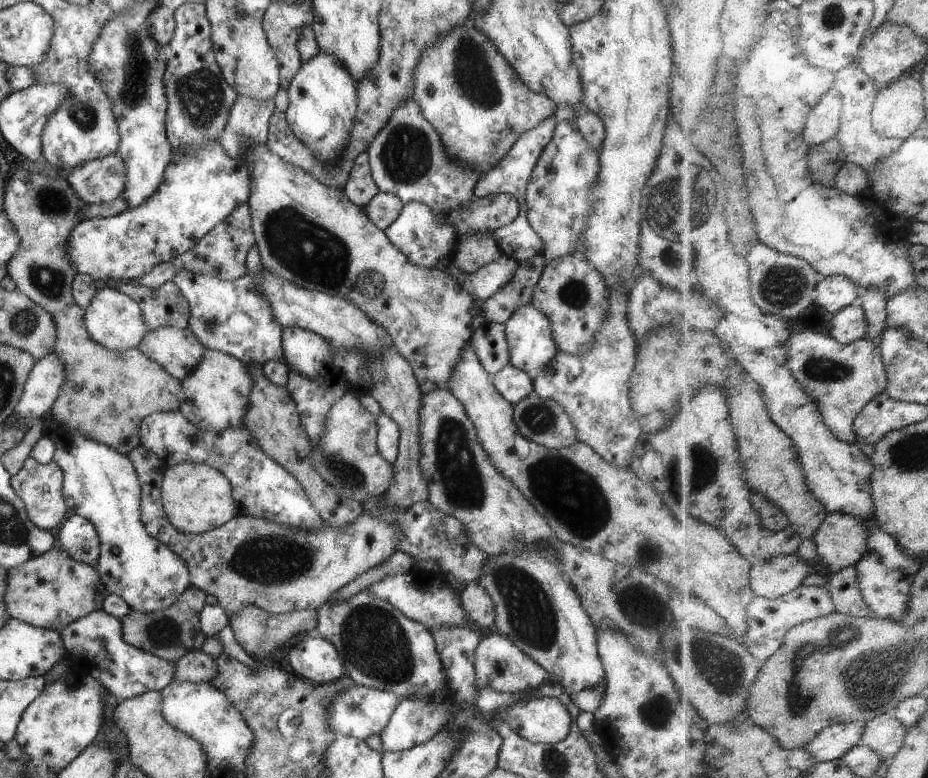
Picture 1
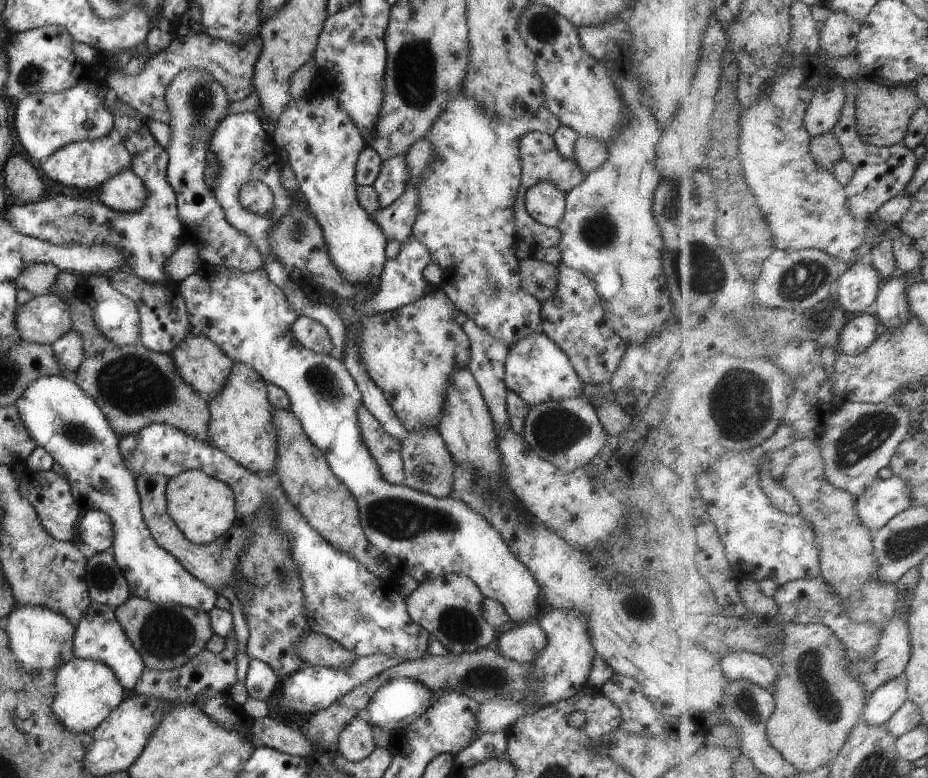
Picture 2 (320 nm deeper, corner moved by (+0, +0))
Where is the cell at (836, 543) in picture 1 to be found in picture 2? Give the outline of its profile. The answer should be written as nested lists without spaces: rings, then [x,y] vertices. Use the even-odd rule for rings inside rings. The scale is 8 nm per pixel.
[[[875,478],[874,486],[856,499],[859,520],[872,532],[883,529],[906,509],[912,508],[911,486],[905,478]]]

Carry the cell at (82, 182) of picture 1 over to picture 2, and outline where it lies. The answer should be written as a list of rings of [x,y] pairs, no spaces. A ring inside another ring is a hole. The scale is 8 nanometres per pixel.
[[[129,168],[111,174],[111,178],[107,178],[98,190],[98,202],[117,212],[139,210],[147,196],[140,178]]]

